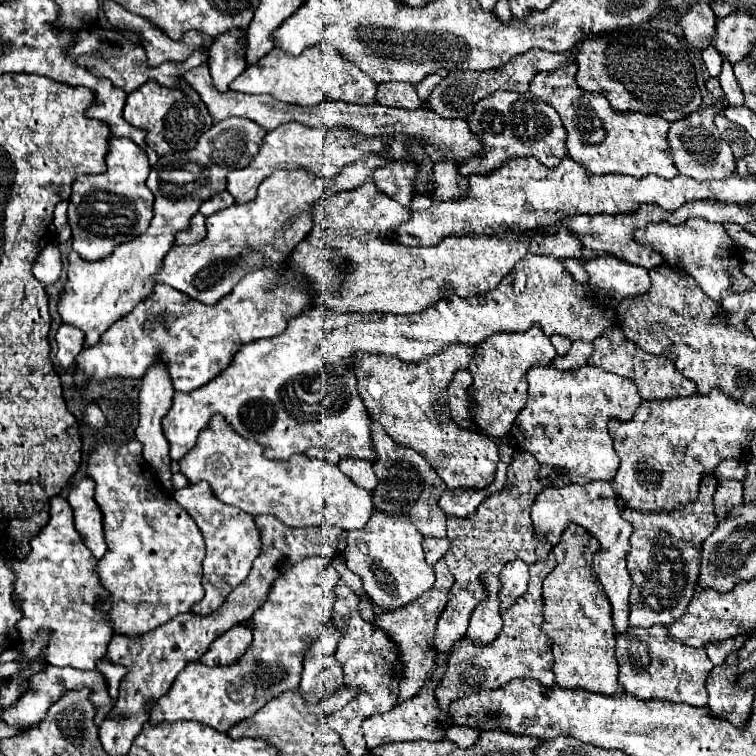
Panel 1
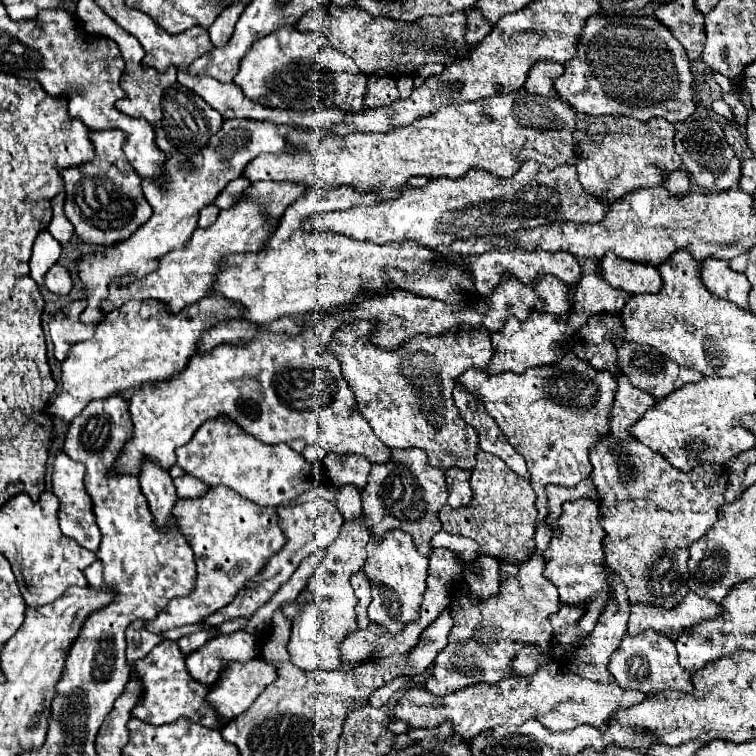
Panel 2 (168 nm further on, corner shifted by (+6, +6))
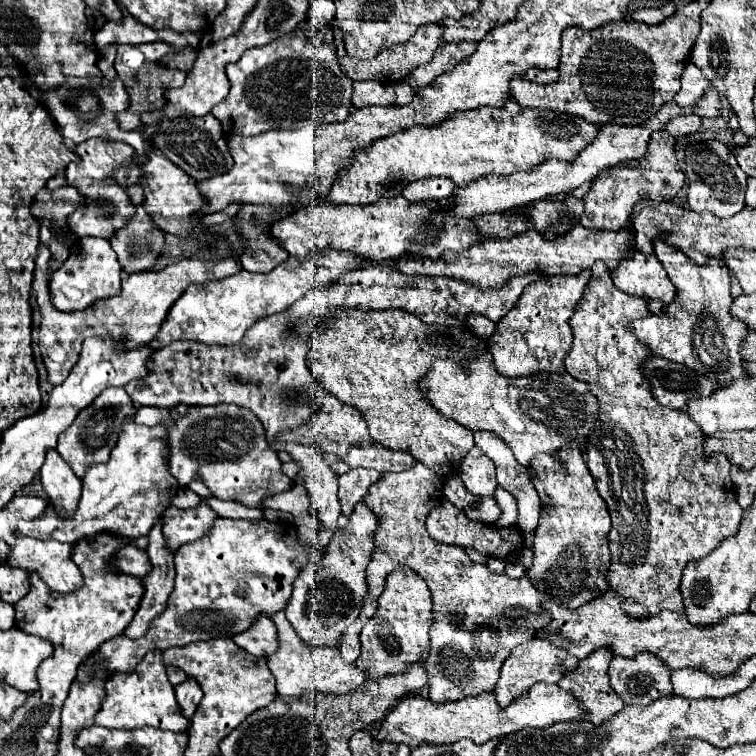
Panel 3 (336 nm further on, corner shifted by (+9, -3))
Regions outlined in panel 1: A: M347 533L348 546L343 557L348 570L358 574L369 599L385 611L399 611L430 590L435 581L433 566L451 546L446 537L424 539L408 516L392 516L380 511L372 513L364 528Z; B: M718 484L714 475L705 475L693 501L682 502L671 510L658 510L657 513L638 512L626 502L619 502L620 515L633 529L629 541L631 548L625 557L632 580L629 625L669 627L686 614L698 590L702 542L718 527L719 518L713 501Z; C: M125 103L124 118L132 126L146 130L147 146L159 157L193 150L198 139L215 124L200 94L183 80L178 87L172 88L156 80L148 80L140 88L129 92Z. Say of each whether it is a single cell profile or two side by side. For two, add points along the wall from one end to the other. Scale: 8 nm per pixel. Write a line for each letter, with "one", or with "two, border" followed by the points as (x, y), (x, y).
A: two, border (423, 538), (421, 545), (424, 558), (432, 567)
B: one
C: one

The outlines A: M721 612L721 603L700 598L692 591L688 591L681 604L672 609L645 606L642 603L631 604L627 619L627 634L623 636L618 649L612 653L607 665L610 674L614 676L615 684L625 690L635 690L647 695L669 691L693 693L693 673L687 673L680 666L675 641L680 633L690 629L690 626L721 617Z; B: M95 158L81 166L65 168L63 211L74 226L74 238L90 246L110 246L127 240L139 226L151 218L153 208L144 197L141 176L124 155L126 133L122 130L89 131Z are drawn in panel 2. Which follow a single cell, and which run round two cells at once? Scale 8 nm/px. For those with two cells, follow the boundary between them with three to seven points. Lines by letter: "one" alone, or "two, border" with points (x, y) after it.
A: two, border (627, 634), (651, 628), (657, 632), (665, 633), (674, 641)
B: one

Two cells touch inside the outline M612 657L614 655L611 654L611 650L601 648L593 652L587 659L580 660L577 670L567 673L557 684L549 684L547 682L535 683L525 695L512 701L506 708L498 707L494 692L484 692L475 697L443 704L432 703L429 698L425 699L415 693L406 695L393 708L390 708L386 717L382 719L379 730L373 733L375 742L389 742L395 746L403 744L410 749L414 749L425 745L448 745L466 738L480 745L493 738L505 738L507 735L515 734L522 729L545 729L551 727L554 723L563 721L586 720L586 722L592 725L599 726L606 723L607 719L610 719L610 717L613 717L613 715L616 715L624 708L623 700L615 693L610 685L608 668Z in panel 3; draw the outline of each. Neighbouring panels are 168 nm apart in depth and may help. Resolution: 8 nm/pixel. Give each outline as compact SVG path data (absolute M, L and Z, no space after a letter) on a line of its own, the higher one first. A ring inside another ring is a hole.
M601 648L593 652L587 659L580 660L577 670L567 673L557 683L564 691L568 691L574 699L578 699L583 710L586 711L586 722L592 725L599 726L606 723L607 719L610 719L610 717L613 717L624 708L623 700L610 685L608 668L612 657L614 655L611 654L611 650Z
M540 682L506 708L498 707L494 692L484 692L475 697L443 704L432 703L429 698L412 693L390 708L373 736L376 743L389 742L395 746L403 744L410 749L425 745L448 745L464 738L480 745L493 738L505 738L522 729L539 730L551 727L554 723L581 720L586 720L586 711L578 699L574 699L557 684Z

